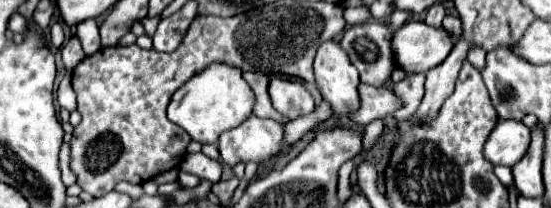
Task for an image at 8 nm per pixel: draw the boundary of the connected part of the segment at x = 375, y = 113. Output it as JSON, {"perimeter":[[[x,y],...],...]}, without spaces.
{"perimeter":[[[359,85],[359,101],[361,107],[351,115],[351,121],[359,125],[367,125],[373,119],[383,119],[385,115],[391,115],[395,109],[401,107],[401,101],[393,93],[393,89],[387,87],[373,87],[373,85]]]}

